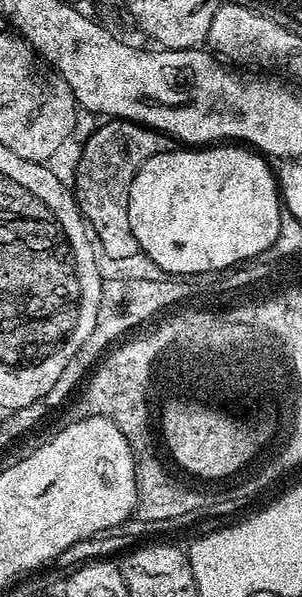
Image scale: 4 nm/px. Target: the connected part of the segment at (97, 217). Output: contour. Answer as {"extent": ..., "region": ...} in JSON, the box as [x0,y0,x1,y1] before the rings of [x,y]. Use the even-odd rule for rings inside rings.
{"extent":[74,118,174,260],"region":[[[108,118],[103,121],[92,134],[88,141],[82,144],[79,149],[80,157],[76,160],[76,188],[74,184],[74,195],[76,198],[76,204],[80,207],[80,215],[84,218],[84,223],[90,229],[91,235],[94,237],[95,243],[98,245],[99,251],[108,255],[111,260],[120,260],[131,258],[141,252],[138,246],[138,238],[134,238],[134,226],[130,226],[130,186],[134,182],[134,178],[138,174],[138,170],[143,166],[149,158],[154,154],[162,154],[169,151],[173,147],[174,141],[172,137],[165,136],[163,132],[158,132],[154,128],[147,128],[144,124],[136,124],[132,120],[118,120],[115,118]]]}

